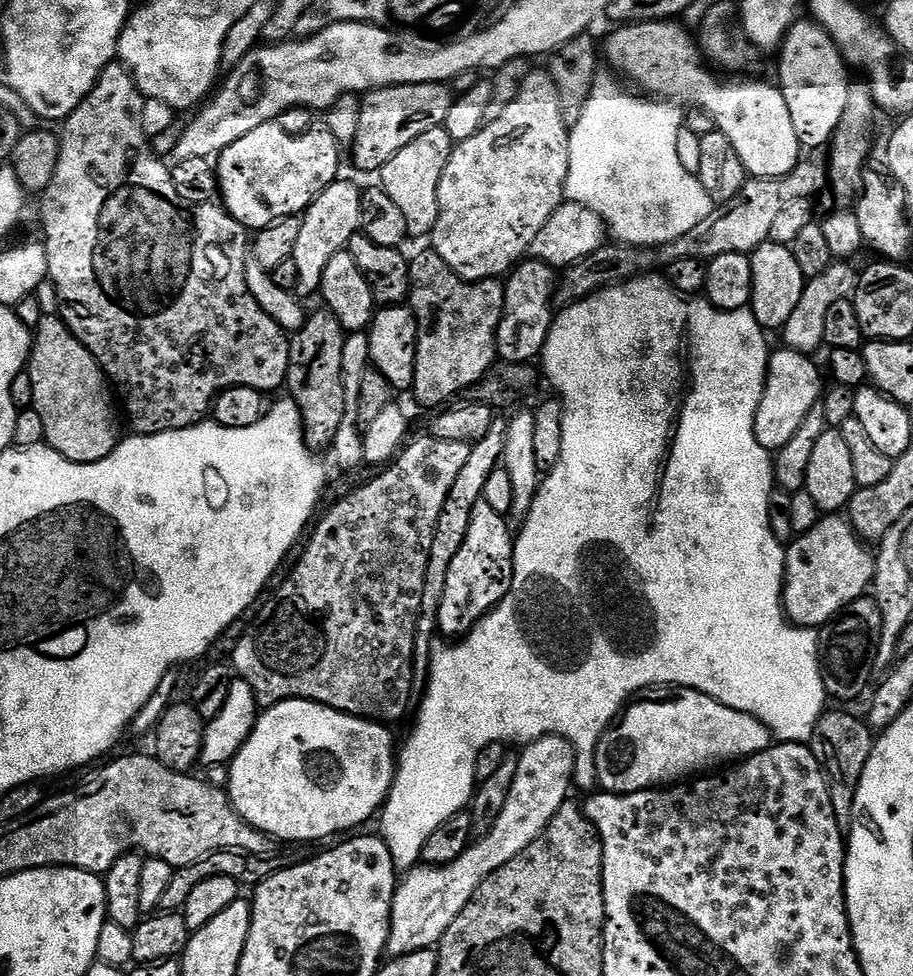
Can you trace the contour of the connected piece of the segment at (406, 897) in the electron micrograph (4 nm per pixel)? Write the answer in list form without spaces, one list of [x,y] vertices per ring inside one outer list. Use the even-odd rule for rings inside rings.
[[[543,736],[540,740],[533,740],[519,753],[519,758],[506,806],[502,806],[502,814],[498,814],[494,826],[479,837],[480,841],[477,839],[469,843],[468,849],[457,860],[439,866],[417,866],[403,873],[392,899],[392,931],[386,949],[389,957],[408,956],[411,952],[439,945],[446,930],[450,930],[450,922],[454,922],[454,918],[462,914],[462,910],[472,901],[484,881],[502,866],[506,866],[506,862],[525,852],[544,833],[554,814],[558,814],[558,810],[569,799],[568,787],[573,787],[576,775],[576,751],[566,738]]]

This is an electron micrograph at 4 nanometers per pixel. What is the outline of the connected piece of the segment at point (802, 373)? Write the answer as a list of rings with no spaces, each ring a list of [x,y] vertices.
[[[780,346],[777,352],[775,349],[769,355],[768,377],[754,422],[754,434],[767,452],[775,454],[782,446],[786,446],[786,442],[798,434],[798,426],[806,422],[806,414],[810,414],[810,410],[817,407],[821,399],[820,372],[812,359],[809,353],[796,352],[787,346]]]

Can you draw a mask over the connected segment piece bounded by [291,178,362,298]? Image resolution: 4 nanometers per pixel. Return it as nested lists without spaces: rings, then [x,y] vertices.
[[[337,178],[318,198],[310,205],[302,216],[302,231],[298,233],[298,243],[294,245],[294,254],[291,260],[298,265],[298,286],[295,295],[316,296],[320,291],[322,274],[326,274],[326,266],[334,254],[347,249],[350,238],[360,232],[362,218],[361,185],[351,184],[345,178]]]

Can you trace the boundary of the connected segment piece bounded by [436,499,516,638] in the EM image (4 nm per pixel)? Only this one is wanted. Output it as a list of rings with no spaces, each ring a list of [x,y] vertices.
[[[480,500],[474,506],[474,514],[470,514],[470,530],[466,530],[466,542],[462,542],[462,550],[458,550],[454,562],[450,562],[450,570],[446,574],[446,591],[442,594],[442,602],[438,606],[437,629],[452,638],[460,638],[472,631],[475,624],[479,624],[507,594],[512,585],[512,571],[514,570],[514,550],[516,542],[514,532],[508,529],[509,521],[498,510],[490,507],[490,502]]]

